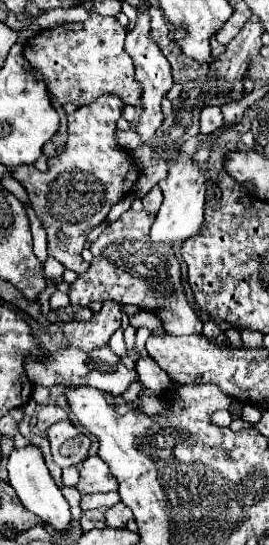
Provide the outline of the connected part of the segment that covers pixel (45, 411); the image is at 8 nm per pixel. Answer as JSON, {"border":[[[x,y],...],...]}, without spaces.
{"border":[[[44,405],[36,411],[36,427],[42,433],[46,433],[52,423],[58,423],[58,421],[64,421],[64,419],[68,419],[68,415],[58,405]]]}

